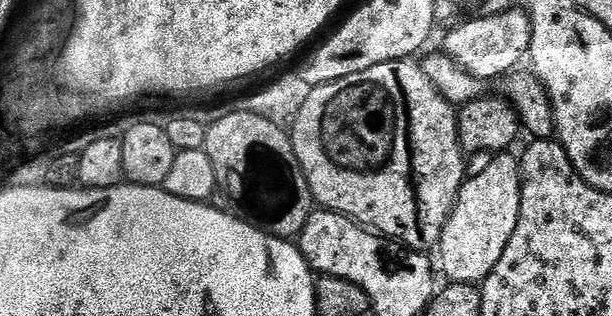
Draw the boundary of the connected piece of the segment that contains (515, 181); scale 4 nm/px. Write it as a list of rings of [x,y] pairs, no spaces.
[[[505,151],[491,156],[475,177],[467,176],[462,182],[458,202],[448,215],[436,246],[437,264],[447,282],[481,286],[492,267],[500,263],[500,255],[504,255],[504,247],[508,247],[508,239],[512,239],[512,231],[516,231],[520,219],[522,167],[519,158],[512,154]]]

